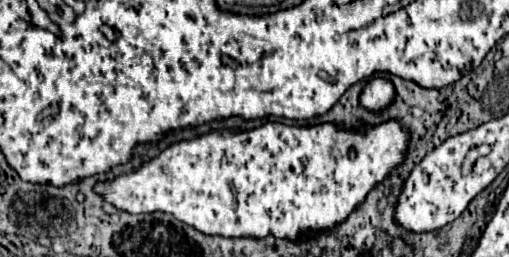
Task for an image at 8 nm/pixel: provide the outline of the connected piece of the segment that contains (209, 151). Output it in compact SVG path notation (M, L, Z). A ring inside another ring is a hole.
M390 120L388 124L380 124L380 126L368 126L364 124L364 132L356 132L356 130L342 130L338 124L316 124L316 126L286 126L280 122L268 122L260 128L254 128L250 132L230 132L230 130L222 130L222 132L208 132L204 136L198 136L196 140L182 140L178 144L172 144L170 148L166 148L160 156L156 156L154 160L150 160L148 164L144 164L138 172L134 174L124 174L118 176L116 180L104 182L104 184L96 184L96 192L102 194L110 204L114 204L120 210L126 210L130 214L146 214L146 212L168 212L172 216L176 216L178 220L194 226L196 230L204 232L204 234L220 234L226 238L240 238L240 236L250 236L250 238L264 238L268 234L274 234L276 238L290 238L296 240L300 238L302 232L306 230L332 230L336 224L344 222L348 218L348 214L352 210L356 210L366 194L378 184L382 182L406 156L406 148L408 148L408 132L406 128L398 122L398 120Z

